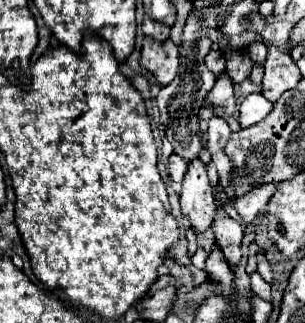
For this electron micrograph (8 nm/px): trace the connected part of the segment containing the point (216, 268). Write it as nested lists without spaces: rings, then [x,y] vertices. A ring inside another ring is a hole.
[[[215,247],[215,249],[211,251],[211,255],[207,257],[207,267],[205,267],[205,271],[209,273],[209,277],[211,277],[213,281],[217,281],[217,283],[223,287],[223,291],[229,291],[229,289],[233,287],[233,273],[231,273],[231,269],[229,269],[223,253],[219,251],[219,247]]]

